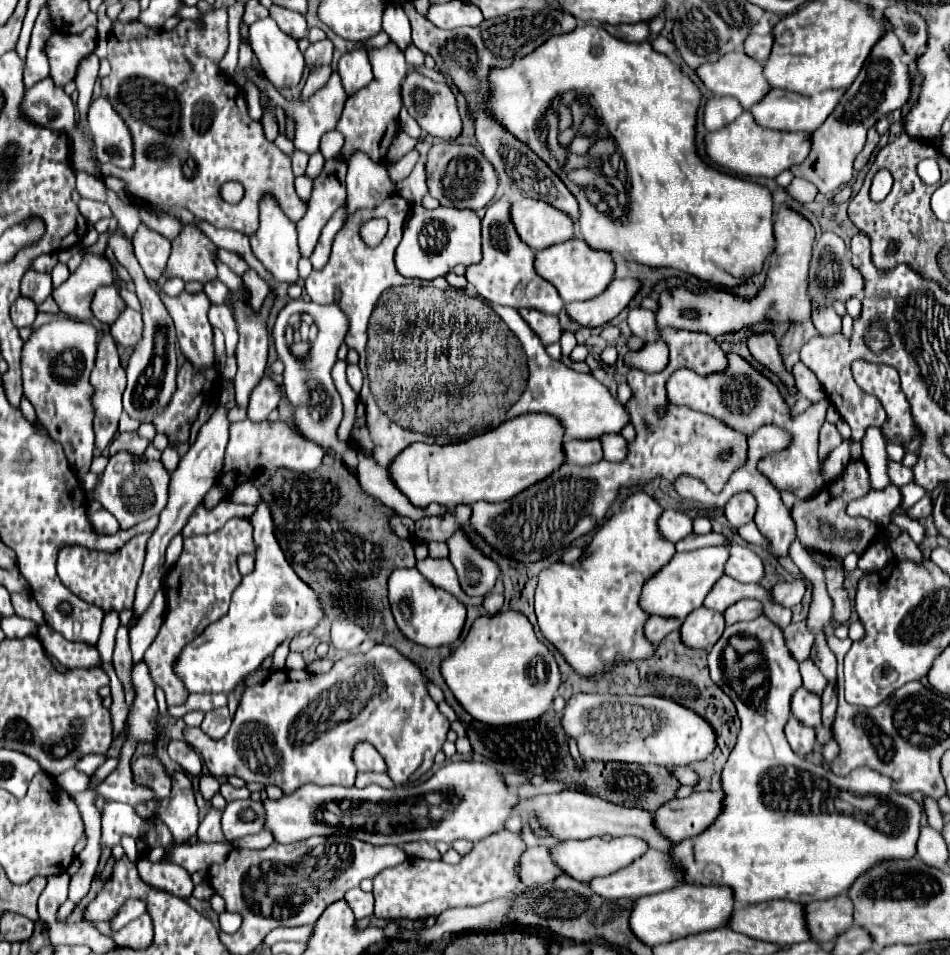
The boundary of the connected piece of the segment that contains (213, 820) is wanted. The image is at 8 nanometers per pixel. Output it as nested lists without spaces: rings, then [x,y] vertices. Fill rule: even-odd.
[[[210,806],[208,814],[204,816],[204,822],[198,828],[198,838],[202,842],[226,842],[221,829],[222,810]]]

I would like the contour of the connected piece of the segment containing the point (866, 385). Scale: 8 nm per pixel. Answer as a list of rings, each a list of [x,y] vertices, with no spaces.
[[[854,360],[852,362],[852,374],[854,374],[854,380],[860,384],[860,388],[864,392],[868,392],[868,394],[874,394],[882,402],[884,410],[888,412],[888,420],[882,426],[884,440],[906,446],[912,438],[920,436],[920,432],[918,432],[918,428],[916,428],[916,424],[912,420],[910,404],[908,404],[908,400],[906,400],[906,396],[904,396],[904,392],[900,388],[900,378],[898,378],[896,368],[886,366],[886,364],[872,364],[872,362],[866,362],[866,360]]]

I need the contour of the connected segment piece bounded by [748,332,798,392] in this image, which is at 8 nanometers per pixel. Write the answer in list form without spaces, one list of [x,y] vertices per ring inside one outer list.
[[[764,332],[764,334],[750,334],[748,336],[748,348],[752,352],[752,356],[762,362],[764,366],[768,366],[772,372],[776,372],[782,382],[788,386],[790,392],[798,392],[796,386],[794,386],[794,378],[792,374],[786,372],[784,368],[784,362],[782,362],[782,356],[778,352],[778,342],[774,338],[772,332]]]

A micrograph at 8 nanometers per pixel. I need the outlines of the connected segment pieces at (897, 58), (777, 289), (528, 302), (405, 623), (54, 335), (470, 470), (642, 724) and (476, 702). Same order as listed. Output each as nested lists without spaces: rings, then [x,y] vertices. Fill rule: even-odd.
[[[888,30],[888,36],[884,36],[884,40],[880,40],[880,44],[876,44],[876,48],[872,50],[872,56],[868,56],[868,60],[864,62],[862,72],[858,74],[856,82],[846,90],[846,94],[842,96],[840,104],[836,106],[836,110],[828,116],[828,120],[814,132],[812,136],[812,158],[814,162],[814,170],[810,172],[810,182],[814,182],[818,186],[818,190],[822,194],[830,194],[836,192],[840,186],[848,184],[852,180],[852,164],[856,160],[856,156],[862,152],[864,142],[866,142],[866,132],[868,128],[872,128],[882,116],[900,110],[908,100],[910,100],[910,90],[912,90],[912,80],[910,80],[910,70],[908,66],[902,62],[902,42],[896,38],[896,34],[892,30]]]
[[[786,204],[778,208],[776,218],[776,250],[770,258],[770,270],[766,274],[764,288],[760,288],[758,296],[752,300],[738,298],[726,290],[706,288],[702,294],[694,294],[688,288],[672,288],[660,296],[660,310],[656,314],[658,326],[674,326],[674,328],[686,328],[686,330],[700,330],[708,332],[710,336],[734,332],[738,328],[744,328],[746,324],[754,324],[762,318],[772,320],[790,320],[794,324],[800,324],[810,314],[810,304],[806,296],[806,280],[808,280],[808,262],[812,244],[816,240],[816,230],[800,212],[790,210]],[[684,310],[694,310],[694,318],[688,318]]]
[[[502,196],[500,200],[492,202],[488,208],[486,208],[486,216],[482,218],[482,260],[478,264],[471,265],[470,268],[466,268],[466,280],[476,288],[476,292],[486,298],[488,302],[492,304],[502,304],[502,306],[512,306],[514,310],[520,310],[520,308],[536,308],[544,314],[558,314],[562,308],[564,308],[564,302],[558,294],[558,290],[548,282],[544,280],[542,276],[536,274],[534,270],[534,250],[520,240],[514,224],[512,224],[512,218],[510,218],[510,198],[508,196]]]
[[[416,568],[394,570],[388,588],[392,614],[406,638],[422,646],[450,646],[460,638],[466,620],[466,606],[450,592],[430,584]]]
[[[60,320],[34,330],[20,356],[24,396],[36,408],[36,416],[50,438],[62,444],[78,478],[88,472],[94,452],[94,386],[90,384],[90,372],[94,368],[96,342],[98,332],[92,324]]]
[[[516,416],[516,420],[508,420],[498,428],[474,436],[470,440],[462,440],[456,444],[412,444],[412,448],[404,450],[394,464],[390,464],[390,476],[402,494],[410,498],[414,506],[428,506],[432,502],[442,506],[458,506],[458,504],[474,504],[478,500],[486,502],[504,502],[524,492],[532,484],[550,476],[556,468],[564,464],[564,426],[556,416]]]
[[[574,694],[562,712],[562,728],[568,738],[574,738],[582,758],[628,762],[628,764],[658,764],[658,766],[686,766],[690,762],[704,760],[714,752],[714,730],[696,712],[660,696],[612,696],[612,694]]]
[[[516,610],[478,616],[460,646],[442,660],[440,672],[464,710],[486,724],[512,724],[542,716],[560,686],[552,652],[536,638],[530,620]]]

